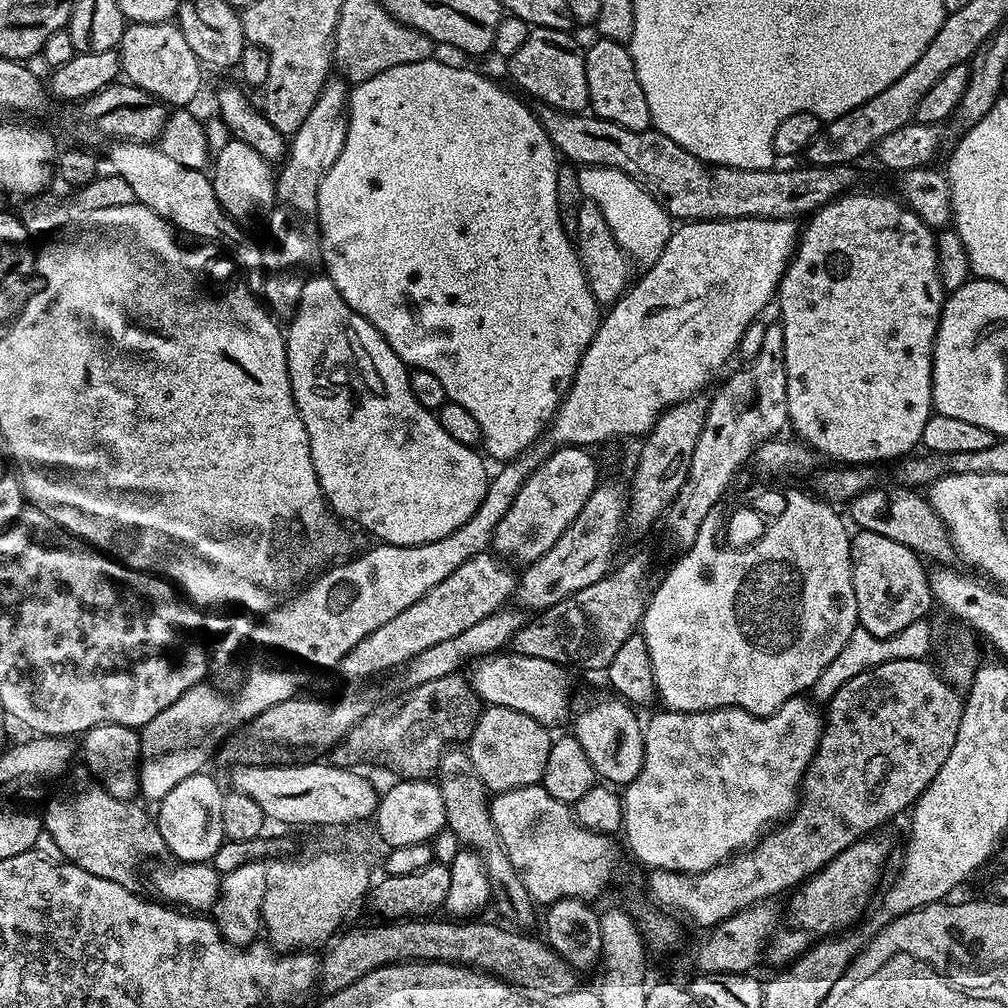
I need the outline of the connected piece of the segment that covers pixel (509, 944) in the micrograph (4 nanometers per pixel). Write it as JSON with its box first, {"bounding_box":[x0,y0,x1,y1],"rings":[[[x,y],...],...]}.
{"bounding_box":[319,918,577,998],"rings":[[[404,918],[399,922],[380,922],[384,924],[374,928],[341,931],[327,945],[328,953],[320,960],[319,987],[324,987],[323,991],[331,994],[388,964],[427,962],[467,966],[506,980],[521,989],[541,988],[559,998],[567,998],[577,991],[577,969],[565,962],[543,939],[535,940],[530,936],[532,934],[508,926],[498,928],[494,924],[432,919],[436,918]]]}

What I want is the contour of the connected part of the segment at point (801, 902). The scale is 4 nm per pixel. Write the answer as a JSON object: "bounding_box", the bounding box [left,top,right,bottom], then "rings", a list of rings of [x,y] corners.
{"bounding_box":[796,838,884,938],"rings":[[[860,838],[842,850],[819,871],[812,873],[799,885],[796,896],[796,920],[812,938],[827,938],[837,930],[848,930],[864,912],[868,895],[880,880],[884,868],[884,848],[876,840]]]}

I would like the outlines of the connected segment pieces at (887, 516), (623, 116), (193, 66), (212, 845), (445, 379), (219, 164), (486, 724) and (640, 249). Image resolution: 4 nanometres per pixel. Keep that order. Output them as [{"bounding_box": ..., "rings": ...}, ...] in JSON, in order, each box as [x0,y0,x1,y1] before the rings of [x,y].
[{"bounding_box":[850,486,954,566],"rings":[[[908,486],[900,488],[873,487],[871,490],[856,496],[850,502],[852,508],[851,523],[865,532],[877,532],[886,538],[894,538],[894,542],[902,542],[902,546],[912,548],[921,557],[932,562],[948,566],[953,563],[954,545],[944,527],[942,518],[928,505],[927,499],[920,496],[919,491]]]},{"bounding_box":[584,38,652,132],"rings":[[[596,38],[584,52],[584,65],[588,102],[595,115],[618,126],[626,126],[626,130],[646,132],[652,128],[650,106],[646,106],[646,94],[642,94],[642,82],[638,82],[631,51],[625,45]]]},{"bounding_box":[118,23,202,106],"rings":[[[129,23],[120,39],[118,51],[120,66],[127,83],[135,84],[165,105],[188,106],[199,94],[202,65],[194,50],[190,50],[179,23]]]},{"bounding_box":[154,772,225,864],"rings":[[[196,772],[186,778],[166,798],[158,801],[154,819],[158,830],[164,839],[165,849],[176,855],[177,861],[186,864],[203,864],[215,857],[216,851],[224,845],[224,819],[222,806],[224,805],[225,789],[214,777],[204,772]]]},{"bounding_box":[315,58,602,462],"rings":[[[439,58],[423,60],[422,62],[410,62],[402,66],[390,66],[390,70],[382,70],[382,74],[374,74],[374,78],[366,78],[366,82],[355,85],[351,89],[348,103],[348,133],[346,134],[346,142],[342,146],[342,150],[335,162],[327,165],[324,177],[320,183],[320,189],[318,190],[318,210],[316,211],[315,218],[320,234],[320,260],[322,265],[324,264],[323,271],[330,278],[330,282],[334,282],[338,294],[342,294],[346,306],[350,306],[358,314],[362,314],[362,318],[366,318],[366,322],[370,322],[375,326],[382,334],[382,338],[386,338],[386,342],[394,350],[394,354],[398,354],[400,361],[408,365],[409,369],[421,368],[422,370],[430,370],[430,374],[435,374],[441,380],[442,386],[446,386],[446,394],[449,401],[458,406],[463,406],[478,421],[483,451],[489,457],[492,455],[494,459],[500,460],[499,462],[507,462],[516,459],[517,456],[525,455],[531,449],[528,447],[543,434],[544,427],[547,424],[549,427],[550,421],[555,417],[556,410],[563,401],[565,392],[567,392],[568,387],[572,385],[572,380],[576,377],[576,368],[580,365],[580,359],[590,346],[590,342],[596,333],[596,327],[600,325],[602,319],[601,309],[598,307],[594,294],[590,290],[588,279],[584,273],[584,267],[580,265],[580,254],[576,250],[573,237],[564,229],[562,213],[558,206],[558,170],[560,169],[561,161],[558,159],[556,147],[550,142],[550,138],[546,134],[544,127],[540,124],[540,119],[536,117],[535,111],[531,107],[528,109],[519,100],[521,97],[519,95],[516,96],[511,96],[506,89],[499,88],[494,81],[487,80],[482,73],[475,72],[472,68],[455,68],[452,64],[443,64]]]},{"bounding_box":[210,138,276,226],"rings":[[[235,138],[229,139],[214,156],[210,168],[210,179],[214,186],[214,194],[225,212],[241,226],[248,226],[251,220],[267,217],[276,202],[276,182],[273,165],[258,154],[246,142]]]},{"bounding_box":[466,706,554,794],"rings":[[[495,706],[485,707],[481,711],[479,719],[476,720],[476,726],[471,736],[466,741],[466,751],[474,771],[477,772],[478,778],[482,780],[487,791],[492,794],[499,794],[515,788],[525,788],[531,784],[540,784],[544,778],[546,758],[550,758],[550,750],[554,739],[553,733],[548,732],[551,731],[545,725],[518,710]]]},{"bounding_box":[579,166,673,266],"rings":[[[584,166],[579,173],[584,200],[602,210],[602,218],[606,218],[606,226],[610,226],[610,234],[614,234],[616,245],[635,263],[637,260],[643,266],[651,266],[662,250],[666,250],[666,242],[672,237],[673,217],[645,188],[638,186],[634,178],[622,174],[622,170]]]}]

